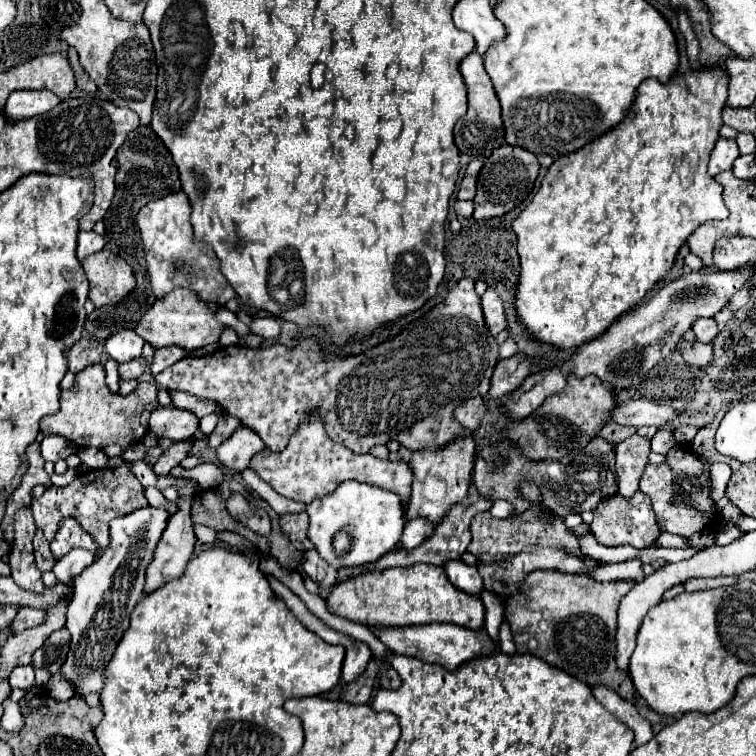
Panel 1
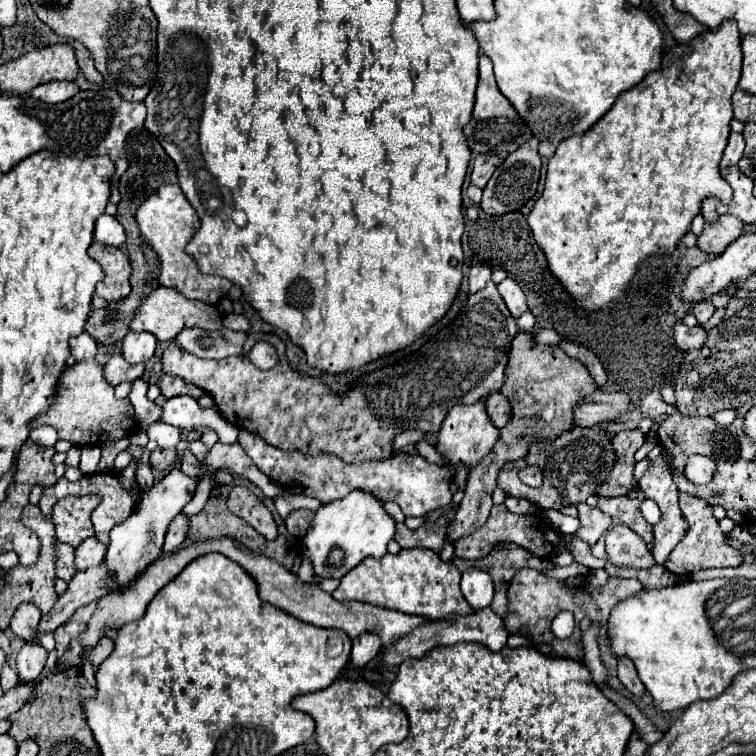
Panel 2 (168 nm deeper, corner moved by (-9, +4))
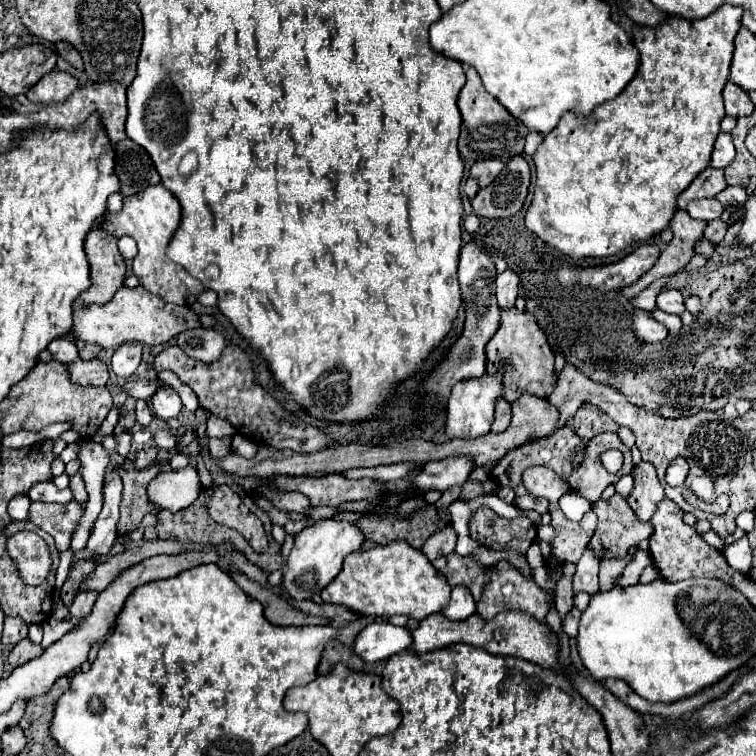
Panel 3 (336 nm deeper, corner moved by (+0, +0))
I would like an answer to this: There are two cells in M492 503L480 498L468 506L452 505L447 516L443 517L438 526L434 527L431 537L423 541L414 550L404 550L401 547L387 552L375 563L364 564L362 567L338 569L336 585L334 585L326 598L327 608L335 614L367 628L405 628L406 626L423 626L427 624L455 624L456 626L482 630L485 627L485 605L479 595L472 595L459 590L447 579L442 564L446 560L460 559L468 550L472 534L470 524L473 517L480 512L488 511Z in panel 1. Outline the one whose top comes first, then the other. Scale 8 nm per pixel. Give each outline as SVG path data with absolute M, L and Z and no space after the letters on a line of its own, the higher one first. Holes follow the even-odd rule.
M480 498L474 502L474 504L469 504L468 506L462 503L452 505L452 507L448 509L447 516L443 517L443 520L440 521L438 526L434 527L434 532L432 532L431 537L423 541L420 546L417 546L414 550L404 550L399 547L391 550L391 552L387 552L386 555L381 556L375 563L364 564L362 567L356 568L338 569L336 585L340 582L345 582L345 580L350 580L350 578L354 578L356 575L373 572L374 570L381 571L389 568L414 566L414 564L418 563L442 566L442 564L446 563L446 560L460 559L461 556L468 551L467 547L471 543L472 534L470 532L470 524L471 521L473 521L473 517L480 514L480 512L488 511L490 506L492 506L492 503L483 498Z
M418 563L356 575L334 585L326 601L331 614L372 629L433 623L455 624L470 630L485 627L485 605L479 595L468 594L453 586L445 569L436 564Z

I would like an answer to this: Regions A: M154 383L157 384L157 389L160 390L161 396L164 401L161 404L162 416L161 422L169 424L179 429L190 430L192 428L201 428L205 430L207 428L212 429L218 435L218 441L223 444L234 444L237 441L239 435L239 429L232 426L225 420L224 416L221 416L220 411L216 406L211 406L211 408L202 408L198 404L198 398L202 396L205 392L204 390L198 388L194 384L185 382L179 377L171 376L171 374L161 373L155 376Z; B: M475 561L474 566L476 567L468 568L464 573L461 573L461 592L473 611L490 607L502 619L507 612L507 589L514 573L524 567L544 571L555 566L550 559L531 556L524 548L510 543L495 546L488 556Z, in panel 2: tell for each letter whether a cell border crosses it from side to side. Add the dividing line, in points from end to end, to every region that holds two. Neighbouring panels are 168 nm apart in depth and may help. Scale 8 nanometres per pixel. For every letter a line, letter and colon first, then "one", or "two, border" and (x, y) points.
A: two, border (164, 400), (180, 394), (187, 394), (197, 400)
B: two, border (475, 567), (485, 570), (491, 577), (493, 593), (489, 606)

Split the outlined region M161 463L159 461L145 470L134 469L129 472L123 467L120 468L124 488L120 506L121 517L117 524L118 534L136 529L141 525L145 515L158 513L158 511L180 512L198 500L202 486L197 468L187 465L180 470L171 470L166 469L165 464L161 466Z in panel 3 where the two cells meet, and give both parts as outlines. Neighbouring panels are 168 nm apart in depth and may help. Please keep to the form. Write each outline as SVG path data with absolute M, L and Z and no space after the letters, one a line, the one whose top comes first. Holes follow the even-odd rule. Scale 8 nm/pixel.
M161 461L153 464L145 470L130 470L120 468L120 476L123 480L123 492L121 499L121 517L117 524L118 534L124 534L141 525L141 520L150 513L158 513L147 497L147 486L153 477L166 470L161 466Z
M187 465L180 470L167 468L153 477L147 486L149 503L158 511L180 512L198 500L202 492L197 468Z

